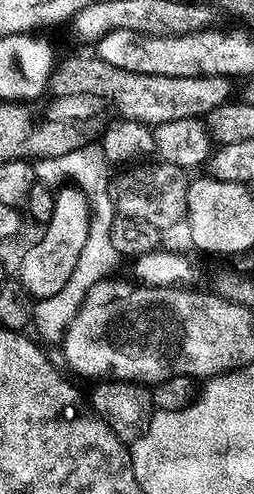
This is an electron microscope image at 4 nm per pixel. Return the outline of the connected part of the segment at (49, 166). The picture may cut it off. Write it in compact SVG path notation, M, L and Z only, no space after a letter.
M95 141L61 157L39 160L35 164L35 178L55 189L71 183L83 192L90 207L89 237L80 251L80 258L74 272L64 289L52 297L37 300L33 309L33 330L36 329L44 340L56 345L66 335L68 325L76 317L76 313L79 312L79 307L83 304L84 297L87 296L92 285L98 284L100 280L113 274L115 272L113 270L119 263L122 263L122 256L119 255L110 240L112 221L116 214L109 190L112 164L107 154L104 153L101 142Z

